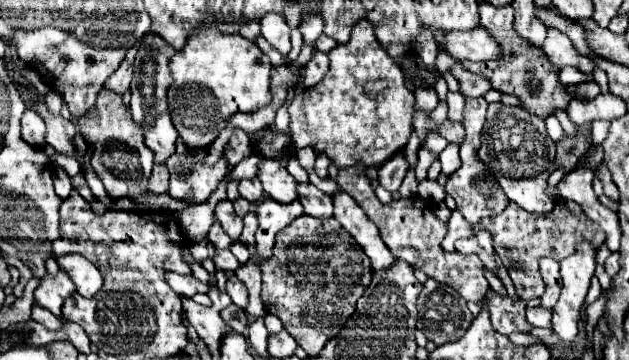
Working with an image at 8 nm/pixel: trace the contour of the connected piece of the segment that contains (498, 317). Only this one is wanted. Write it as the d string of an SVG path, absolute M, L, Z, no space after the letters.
M487 290L487 308L491 314L491 324L499 334L511 334L511 332L531 332L533 326L525 318L525 300L513 300L509 296L501 296L493 290Z

